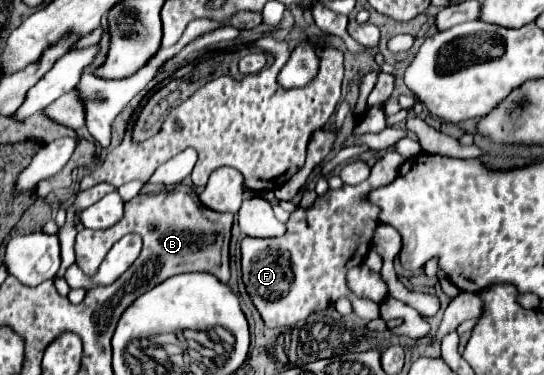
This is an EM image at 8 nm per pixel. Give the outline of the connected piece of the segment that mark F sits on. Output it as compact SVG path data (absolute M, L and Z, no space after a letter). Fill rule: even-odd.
M389 150L373 166L371 176L361 184L343 184L337 190L327 190L315 200L311 208L295 206L287 220L287 230L277 238L243 238L241 240L241 270L245 288L265 320L267 328L287 328L307 320L317 310L323 312L339 298L347 296L357 316L365 320L377 320L379 304L369 298L359 298L347 286L347 266L365 260L373 234L379 222L379 208L365 202L369 190L391 182L395 172L403 164L403 158ZM377 182L377 184L375 184Z

